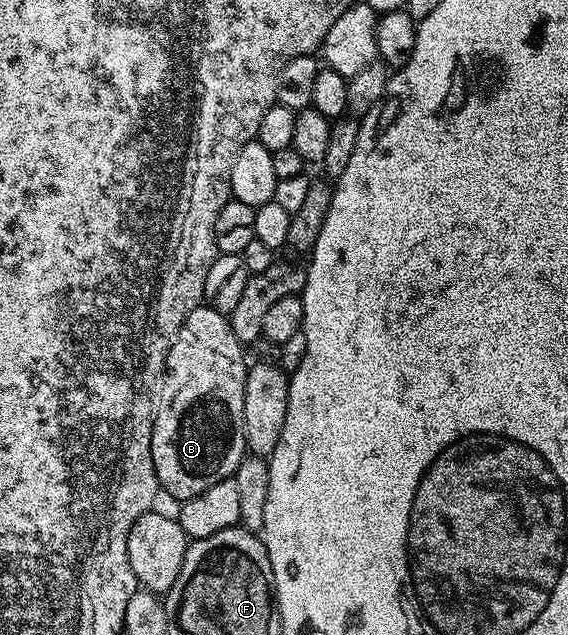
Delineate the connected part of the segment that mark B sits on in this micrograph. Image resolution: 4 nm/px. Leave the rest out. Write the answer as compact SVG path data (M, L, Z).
M199 305L196 309L192 309L182 322L182 327L178 330L178 336L170 344L170 351L166 355L164 374L156 391L156 410L153 412L154 428L152 429L150 448L152 449L152 461L161 490L165 494L167 491L172 498L178 499L177 501L185 501L196 497L200 493L204 493L204 489L212 489L212 485L216 485L216 481L231 478L240 465L240 461L247 454L246 438L244 437L244 385L246 384L248 362L246 363L245 357L242 356L242 351L244 351L243 344L239 343L232 333L229 318L221 315L218 311L213 311L209 305Z

